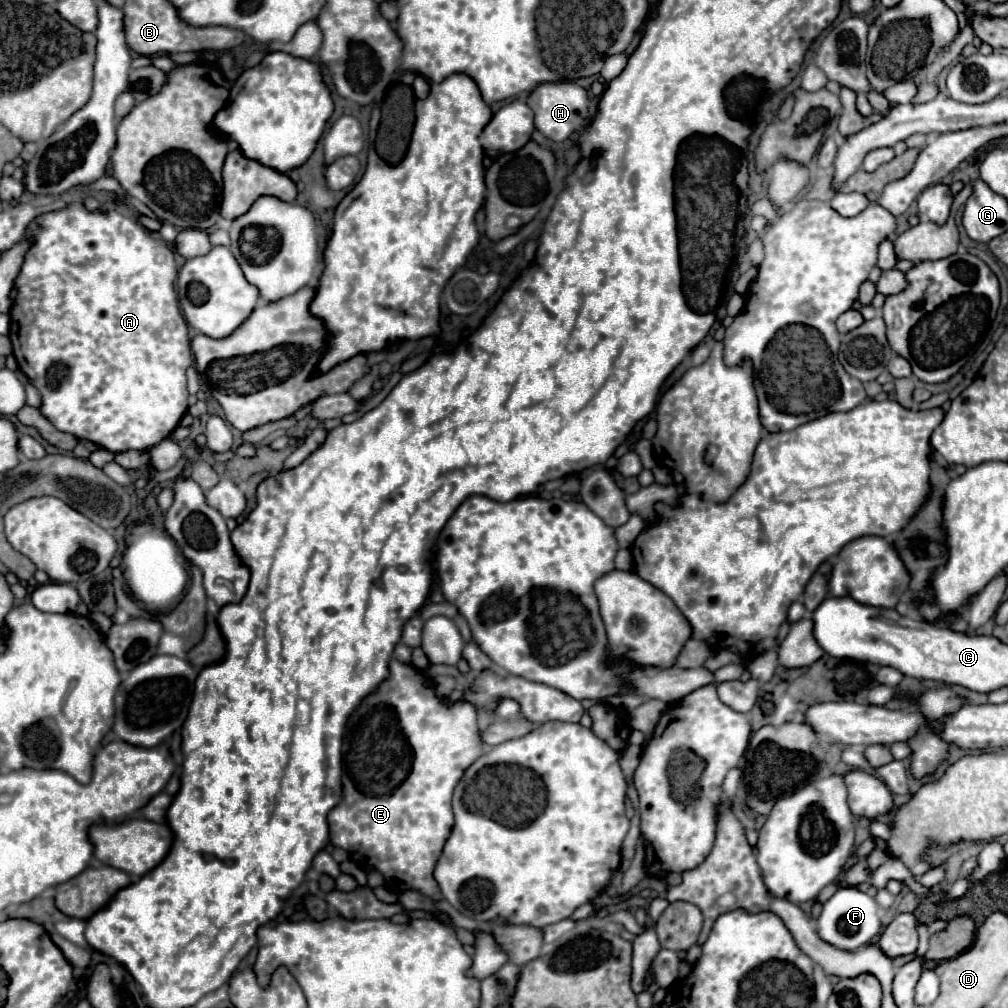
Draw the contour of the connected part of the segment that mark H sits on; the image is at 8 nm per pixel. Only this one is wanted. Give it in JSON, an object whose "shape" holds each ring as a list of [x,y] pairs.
{"shape":[[[573,81],[546,82],[539,84],[527,98],[527,104],[535,112],[535,128],[553,142],[567,140],[589,116],[587,90]]]}

